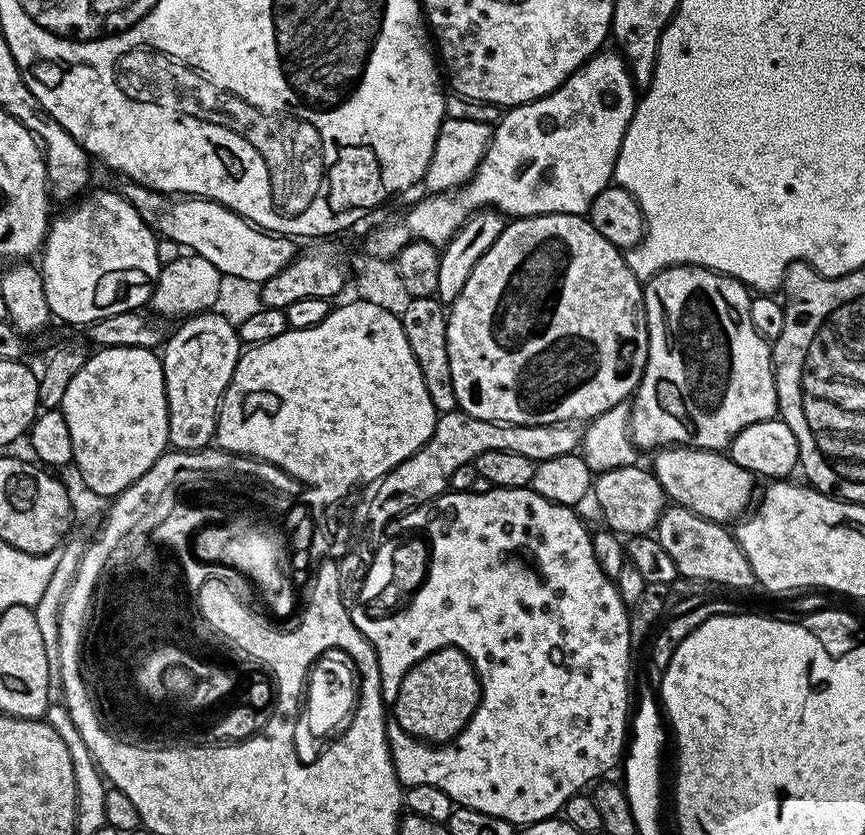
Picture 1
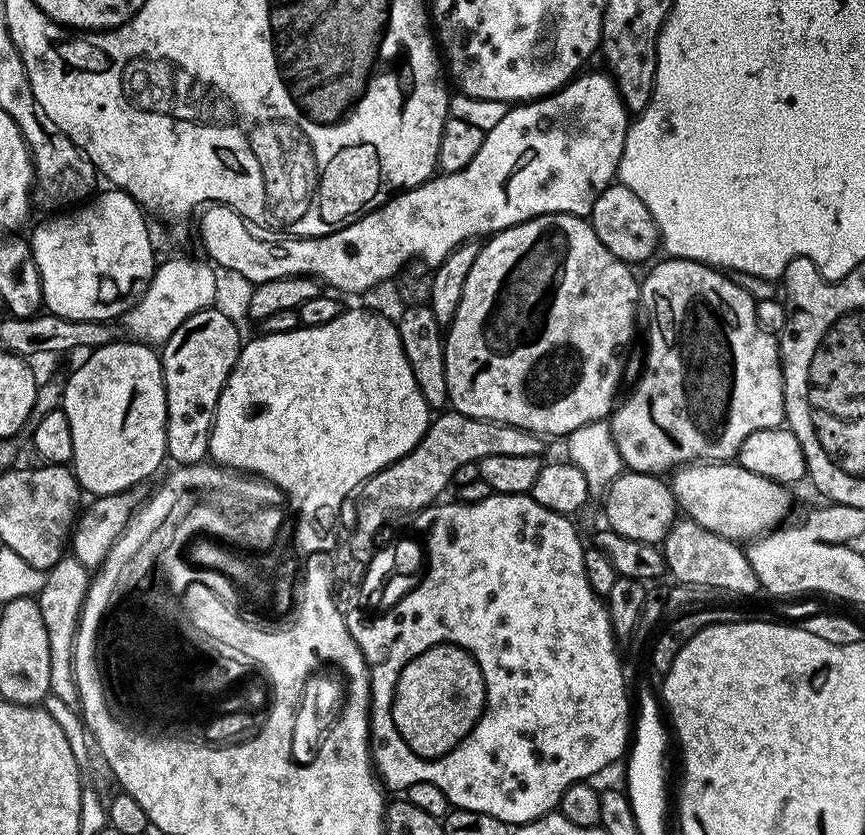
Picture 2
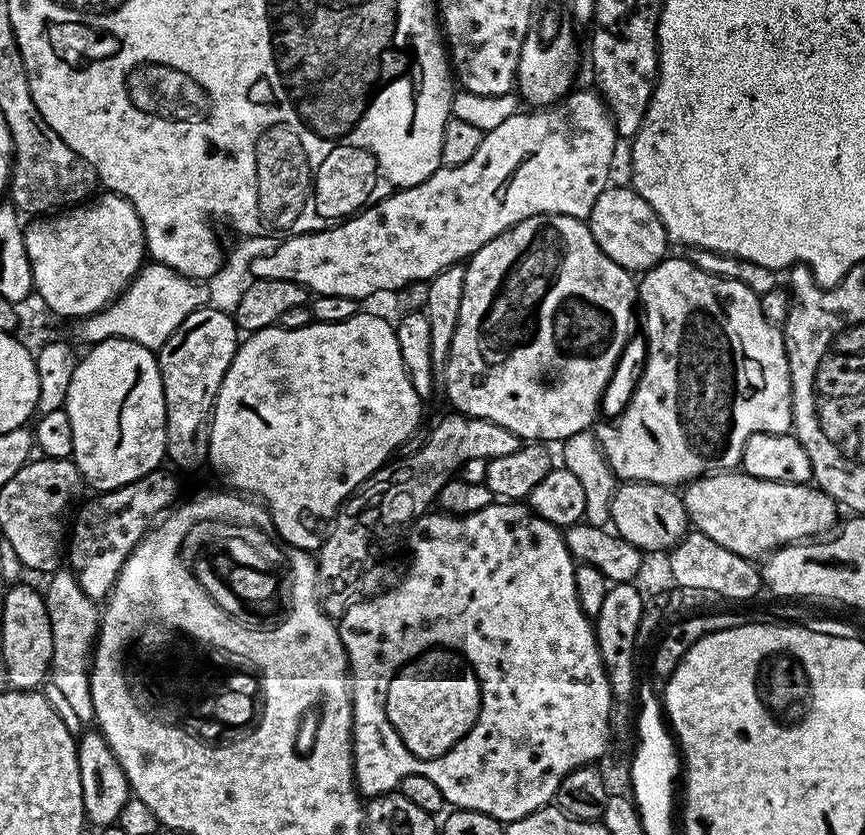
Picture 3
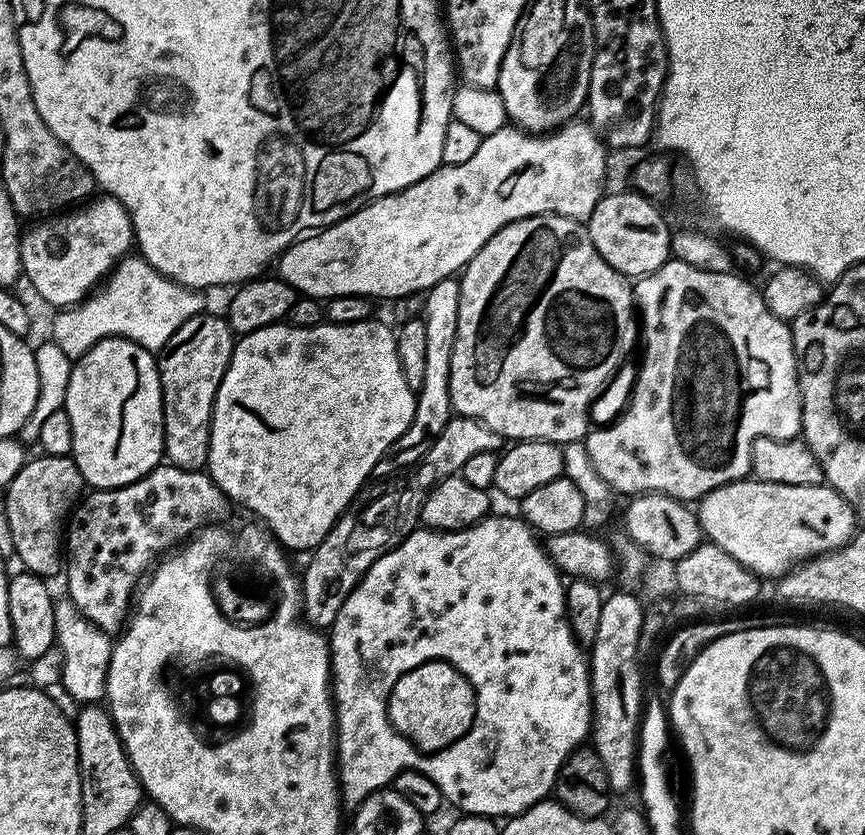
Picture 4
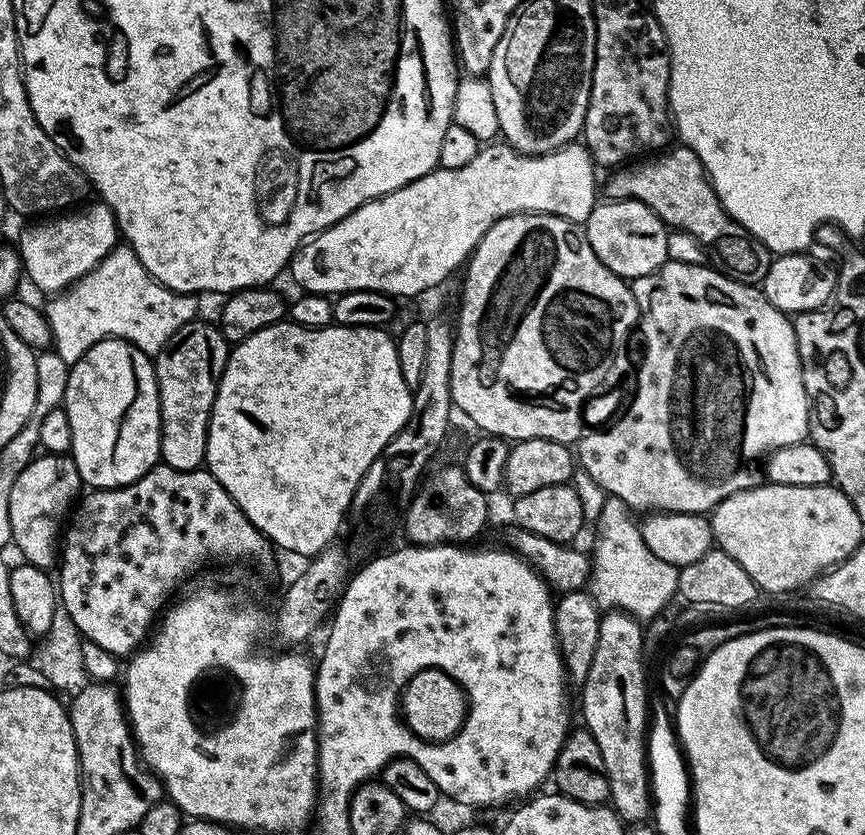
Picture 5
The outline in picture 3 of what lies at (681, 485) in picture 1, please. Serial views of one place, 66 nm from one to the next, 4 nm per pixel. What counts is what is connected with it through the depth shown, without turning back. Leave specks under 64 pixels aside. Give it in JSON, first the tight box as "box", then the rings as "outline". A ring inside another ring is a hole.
{"box":[682,470,838,558],"outline":[[[742,470],[702,476],[687,485],[682,495],[695,531],[706,534],[706,538],[714,538],[718,546],[726,546],[726,550],[749,558],[764,558],[785,544],[823,537],[838,524],[838,505],[821,488],[811,483],[770,482],[748,476]]]}

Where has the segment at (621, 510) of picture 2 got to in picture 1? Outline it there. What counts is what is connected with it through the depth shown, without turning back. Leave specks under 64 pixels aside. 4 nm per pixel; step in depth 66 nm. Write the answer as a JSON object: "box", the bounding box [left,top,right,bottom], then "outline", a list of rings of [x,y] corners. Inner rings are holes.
{"box":[594,463,666,538],"outline":[[[639,463],[622,466],[618,470],[601,472],[594,480],[594,500],[596,496],[596,504],[608,523],[605,525],[628,538],[651,533],[666,507],[664,487],[658,482],[656,473],[640,467]]]}

